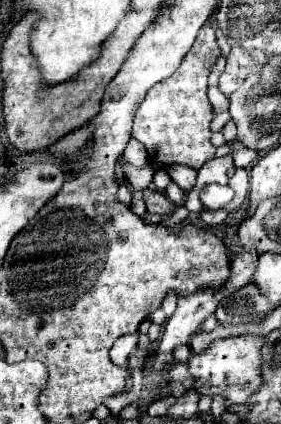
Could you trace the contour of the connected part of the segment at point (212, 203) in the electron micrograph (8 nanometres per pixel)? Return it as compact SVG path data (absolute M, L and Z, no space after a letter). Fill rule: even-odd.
M207 185L201 189L201 203L209 211L217 211L233 199L233 189L227 185Z

